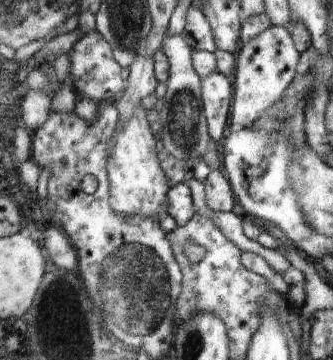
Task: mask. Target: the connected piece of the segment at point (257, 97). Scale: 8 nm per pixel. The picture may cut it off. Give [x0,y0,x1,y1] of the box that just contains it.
[229,27,301,130]

